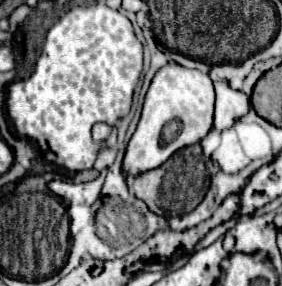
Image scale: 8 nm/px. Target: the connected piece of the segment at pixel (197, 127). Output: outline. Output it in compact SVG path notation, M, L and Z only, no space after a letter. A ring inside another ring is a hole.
M166 64L164 68L160 68L156 72L156 76L148 88L138 128L132 134L126 154L124 154L122 174L126 178L134 178L148 170L160 168L180 148L198 144L212 128L212 114L214 114L214 86L212 86L210 76L200 70ZM172 120L180 120L180 124L182 124L180 136L176 140L168 142L166 146L162 146L160 144L162 128Z

